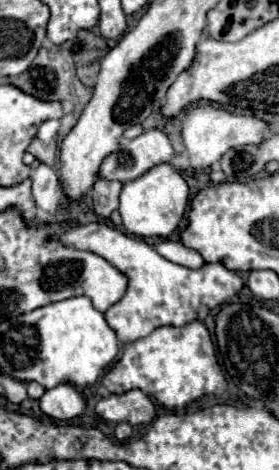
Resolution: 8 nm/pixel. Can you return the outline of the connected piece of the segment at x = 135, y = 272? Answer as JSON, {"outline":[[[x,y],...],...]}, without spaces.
{"outline":[[[93,222],[93,224],[77,226],[71,232],[65,232],[61,240],[67,246],[75,246],[79,250],[89,250],[89,252],[99,254],[109,264],[113,264],[121,274],[127,276],[129,284],[127,284],[123,298],[115,302],[111,308],[107,308],[105,312],[105,320],[115,330],[117,340],[121,344],[135,342],[151,334],[159,326],[167,326],[167,324],[185,326],[195,320],[205,320],[205,316],[213,308],[227,302],[245,286],[239,274],[229,270],[221,262],[203,264],[197,270],[185,268],[157,254],[153,246],[149,246],[147,242],[137,240],[135,236],[123,234],[109,224]]]}

